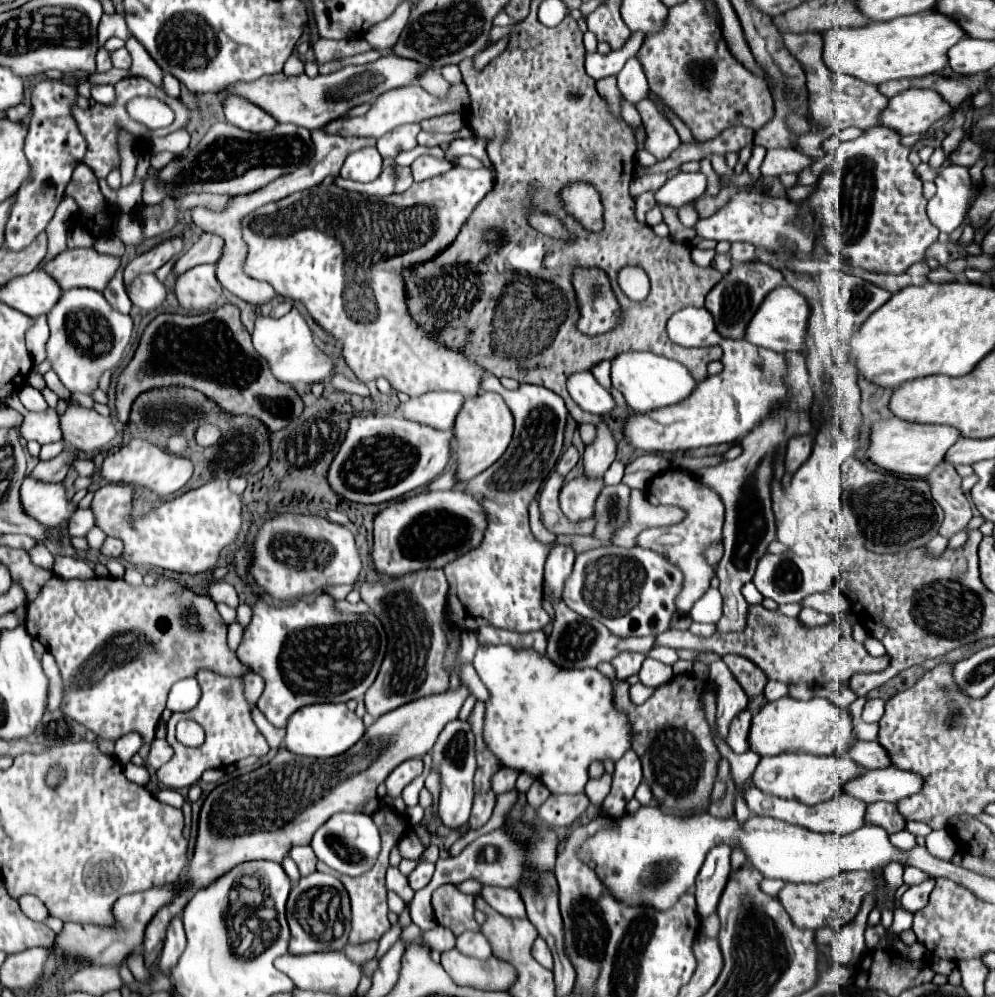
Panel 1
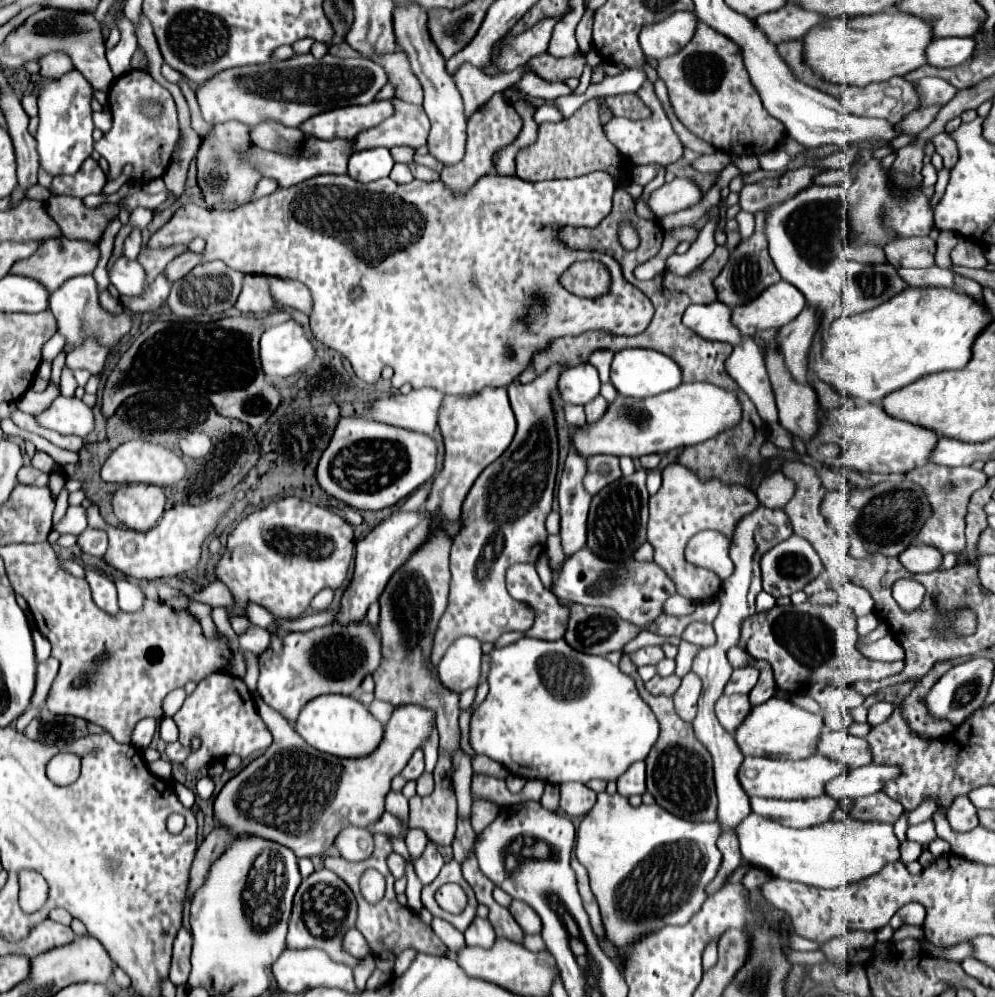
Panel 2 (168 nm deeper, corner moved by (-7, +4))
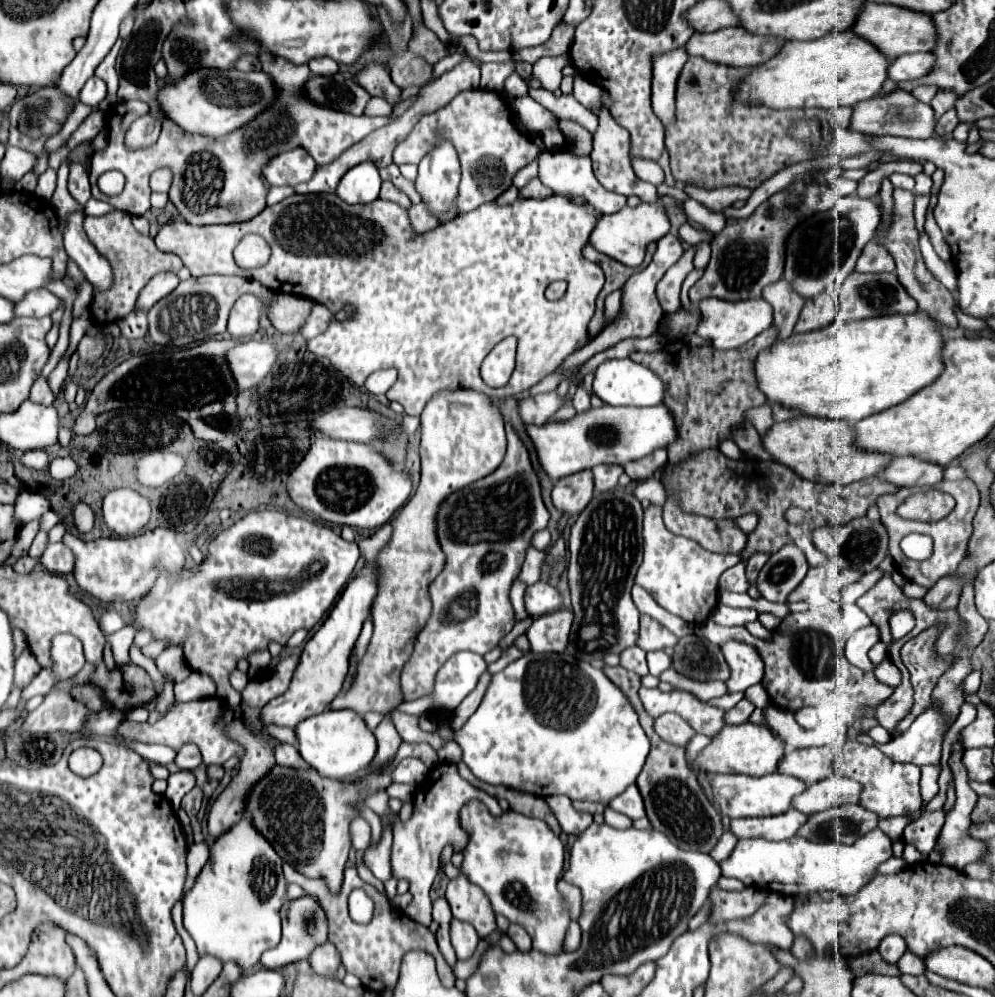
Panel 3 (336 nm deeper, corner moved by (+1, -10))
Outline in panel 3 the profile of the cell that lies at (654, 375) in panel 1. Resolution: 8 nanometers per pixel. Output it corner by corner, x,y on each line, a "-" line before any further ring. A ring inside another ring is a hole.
623,358
607,360
597,368
597,378
593,380
593,392
611,406
657,406
663,402
663,382
645,366

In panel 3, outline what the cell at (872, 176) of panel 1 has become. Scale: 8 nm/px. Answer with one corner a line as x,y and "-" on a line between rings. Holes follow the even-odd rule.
937,90
935,98
931,100
931,106
933,106
937,118
943,116
947,110
951,110
953,104
955,104
955,100
957,100
957,94
953,90

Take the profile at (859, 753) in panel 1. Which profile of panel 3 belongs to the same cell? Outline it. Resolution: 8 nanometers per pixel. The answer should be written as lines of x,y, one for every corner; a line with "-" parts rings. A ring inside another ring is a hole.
829,746
801,748
801,750
785,752
785,756
781,758
781,764
777,766
777,772
799,778
809,786
835,772
833,758
835,758
835,752

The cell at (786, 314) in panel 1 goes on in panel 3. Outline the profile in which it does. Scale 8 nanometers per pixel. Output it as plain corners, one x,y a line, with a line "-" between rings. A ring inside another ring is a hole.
705,298
697,304
701,322
697,326
697,336
707,340
715,350
731,350
739,348
741,344
749,342
757,334
761,334
765,328
771,326
773,322
773,308
765,304
763,298
755,300
741,300
741,302
729,302
721,298

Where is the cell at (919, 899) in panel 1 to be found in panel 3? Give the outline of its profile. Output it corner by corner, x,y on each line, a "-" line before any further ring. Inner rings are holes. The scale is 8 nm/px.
891,934
889,938
883,938
883,940
881,940
881,944
879,944
877,950
879,950
879,954
881,954
881,958
883,958
885,962
895,964
895,962
905,954
907,946
905,946
905,940
903,940
901,936

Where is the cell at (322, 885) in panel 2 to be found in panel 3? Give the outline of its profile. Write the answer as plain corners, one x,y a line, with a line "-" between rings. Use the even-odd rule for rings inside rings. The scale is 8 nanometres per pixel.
301,896
297,900
285,902
283,908
281,908
281,924
283,924
281,942
275,948
265,950
261,954
261,960
259,960
269,970
285,966
285,964
295,962
295,960
305,960
309,956
309,952
313,952
313,946
327,942
327,918
325,918
325,912
311,896

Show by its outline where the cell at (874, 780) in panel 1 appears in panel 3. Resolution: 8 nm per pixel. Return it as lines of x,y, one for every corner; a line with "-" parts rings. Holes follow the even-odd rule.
831,774
829,778
807,786
805,792
793,798
791,806
803,814
815,814
821,810
837,808
841,804
855,804
859,802
859,794
861,786
857,786
857,782
839,774

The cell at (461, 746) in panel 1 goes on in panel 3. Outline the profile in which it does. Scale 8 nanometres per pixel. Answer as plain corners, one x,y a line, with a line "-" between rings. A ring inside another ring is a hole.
459,874
455,880
449,882
447,902
451,906
453,918
473,924
473,928
481,938
487,938
497,930
495,912
491,908
489,898
483,894
479,886
467,882
463,874

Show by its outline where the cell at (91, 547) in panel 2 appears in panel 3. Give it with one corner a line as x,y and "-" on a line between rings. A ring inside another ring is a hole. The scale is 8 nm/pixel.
63,542
49,544
41,554
39,562
47,572
59,574
59,576
65,576
73,570
73,554
69,554
69,548

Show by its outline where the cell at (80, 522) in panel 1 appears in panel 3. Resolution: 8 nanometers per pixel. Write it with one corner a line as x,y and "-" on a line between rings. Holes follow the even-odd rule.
39,532
31,544
31,550
29,550
29,556
31,558
39,558
43,554
43,548
47,544
47,534
45,532

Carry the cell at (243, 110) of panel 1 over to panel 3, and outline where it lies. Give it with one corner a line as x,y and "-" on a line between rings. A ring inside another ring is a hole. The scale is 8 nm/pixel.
297,148
269,160
263,174
265,180
273,186
297,186
301,182
309,182
315,170
315,160
305,150

